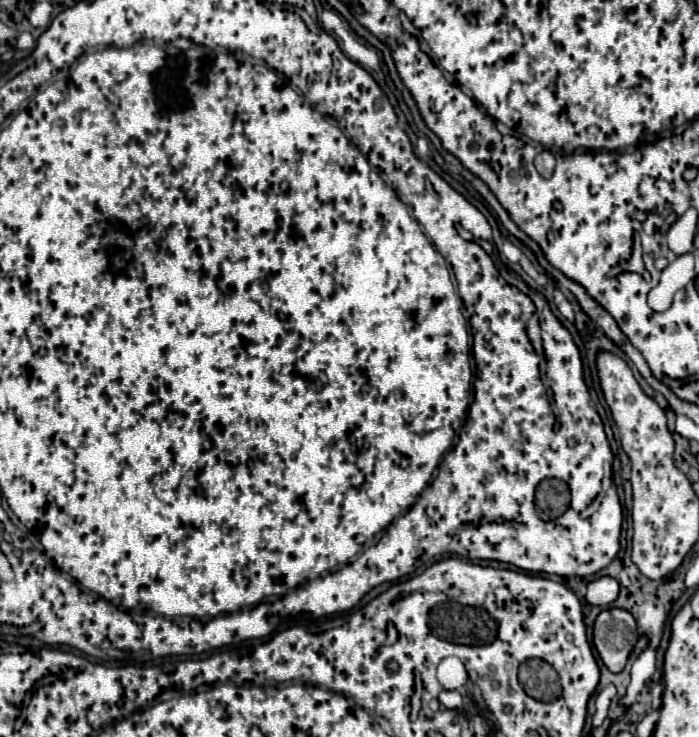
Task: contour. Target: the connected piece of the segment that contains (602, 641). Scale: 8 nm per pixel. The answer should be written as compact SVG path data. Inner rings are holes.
M602 610L594 622L594 646L610 672L622 672L636 640L636 620L628 610Z

